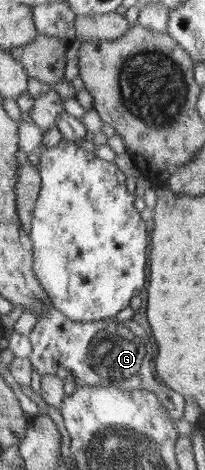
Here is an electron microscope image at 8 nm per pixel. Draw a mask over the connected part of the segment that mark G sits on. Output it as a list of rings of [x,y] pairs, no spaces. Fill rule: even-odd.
[[[45,304],[28,337],[32,344],[31,366],[41,377],[53,374],[63,382],[75,382],[77,387],[149,390],[159,398],[173,420],[181,420],[184,418],[184,397],[159,382],[147,362],[153,338],[145,320],[145,316],[107,316],[96,322],[72,322],[55,307],[46,307]]]

